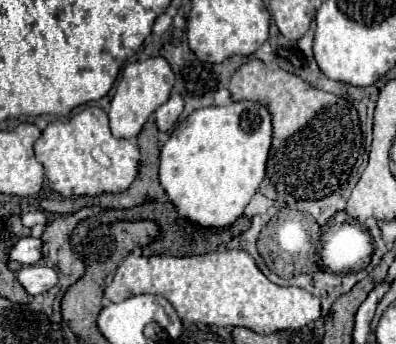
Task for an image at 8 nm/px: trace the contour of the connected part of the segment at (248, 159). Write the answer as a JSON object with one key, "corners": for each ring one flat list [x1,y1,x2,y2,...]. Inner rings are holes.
{"corners":[[238,101,226,107,204,107,196,113,190,113,178,127,172,131,170,139,160,151,160,185,164,187,168,199,174,203,176,211,202,225,202,227,228,227,242,213,266,173,266,159,272,141,272,119,264,105,252,101]]}

